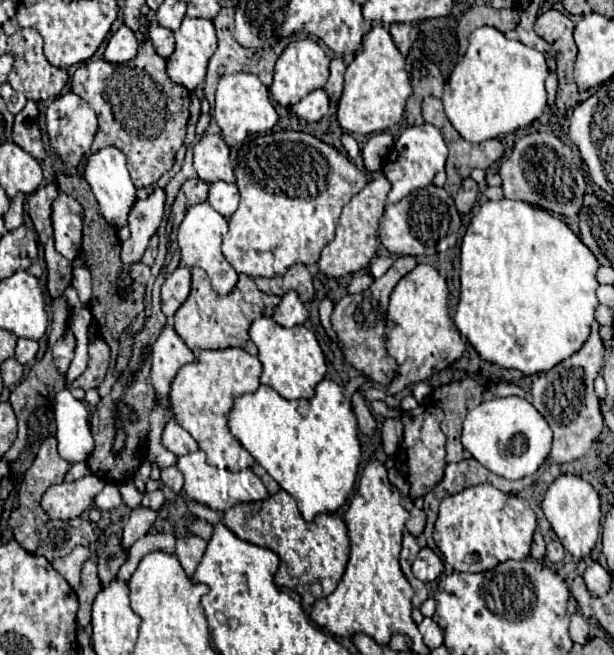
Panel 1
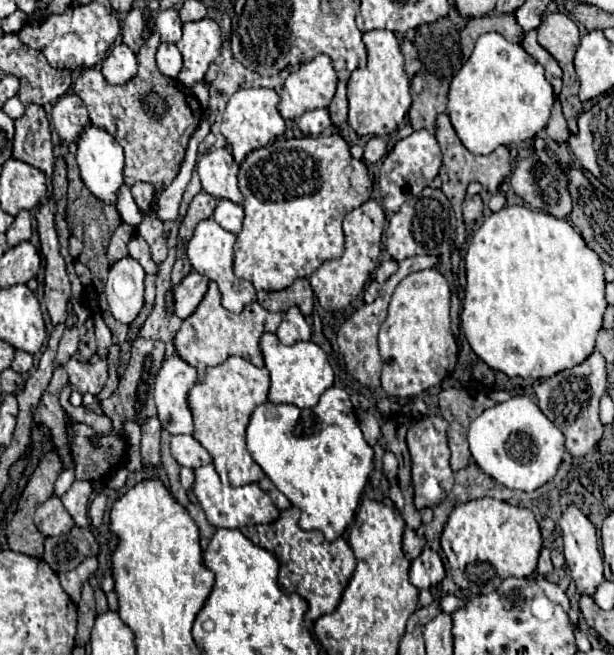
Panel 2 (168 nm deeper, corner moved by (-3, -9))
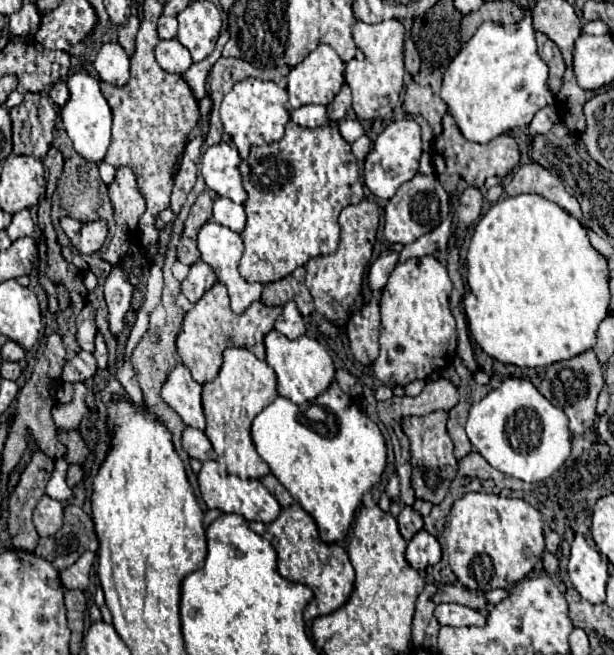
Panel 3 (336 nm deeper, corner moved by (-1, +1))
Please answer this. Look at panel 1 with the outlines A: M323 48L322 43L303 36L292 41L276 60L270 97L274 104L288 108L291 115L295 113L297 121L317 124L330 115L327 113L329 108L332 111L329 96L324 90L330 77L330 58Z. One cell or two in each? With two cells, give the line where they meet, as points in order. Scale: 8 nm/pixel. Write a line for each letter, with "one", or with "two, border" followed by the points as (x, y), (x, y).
A: two, border (323, 88), (317, 88), (309, 92), (288, 108)

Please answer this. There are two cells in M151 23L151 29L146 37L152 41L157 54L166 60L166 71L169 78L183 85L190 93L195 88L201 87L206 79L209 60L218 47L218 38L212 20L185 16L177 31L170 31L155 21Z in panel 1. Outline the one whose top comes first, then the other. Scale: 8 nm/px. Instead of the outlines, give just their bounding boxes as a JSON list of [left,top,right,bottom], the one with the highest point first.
[[166,16,218,93],[146,21,176,60]]

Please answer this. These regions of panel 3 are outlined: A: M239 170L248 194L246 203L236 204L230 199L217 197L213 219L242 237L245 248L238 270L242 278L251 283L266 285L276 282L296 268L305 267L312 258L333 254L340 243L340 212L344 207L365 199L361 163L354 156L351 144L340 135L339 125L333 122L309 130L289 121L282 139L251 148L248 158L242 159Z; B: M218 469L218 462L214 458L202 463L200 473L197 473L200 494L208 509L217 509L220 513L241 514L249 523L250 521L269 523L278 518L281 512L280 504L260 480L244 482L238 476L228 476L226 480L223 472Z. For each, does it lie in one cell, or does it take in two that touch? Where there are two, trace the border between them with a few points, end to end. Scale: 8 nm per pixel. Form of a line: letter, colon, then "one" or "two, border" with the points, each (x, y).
A: two, border (243, 205), (246, 221), (240, 234)
B: one

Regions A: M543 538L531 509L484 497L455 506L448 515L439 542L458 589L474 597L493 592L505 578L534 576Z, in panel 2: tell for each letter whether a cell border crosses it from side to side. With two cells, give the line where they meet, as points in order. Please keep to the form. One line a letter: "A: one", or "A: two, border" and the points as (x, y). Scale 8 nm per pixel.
A: one

